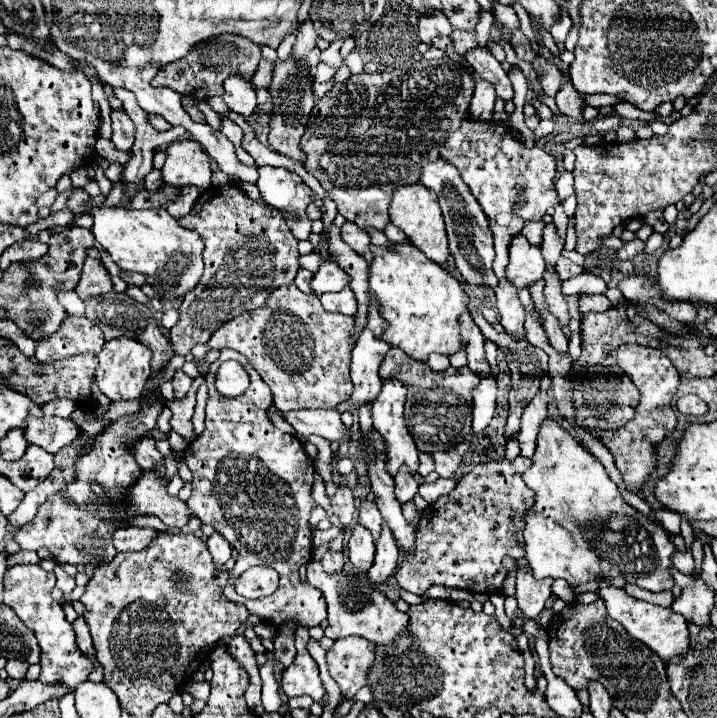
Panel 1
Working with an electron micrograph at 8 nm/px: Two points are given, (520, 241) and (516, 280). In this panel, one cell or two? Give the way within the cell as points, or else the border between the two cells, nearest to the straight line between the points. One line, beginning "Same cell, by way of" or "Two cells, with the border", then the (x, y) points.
Same cell, by way of (518, 280)

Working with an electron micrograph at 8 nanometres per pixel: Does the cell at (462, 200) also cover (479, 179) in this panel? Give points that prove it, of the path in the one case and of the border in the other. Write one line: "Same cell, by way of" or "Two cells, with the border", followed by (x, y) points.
Two cells, with the border (440, 159), (447, 160), (447, 162), (454, 164), (459, 169), (471, 194), (477, 199), (484, 215), (487, 217), (494, 245)

